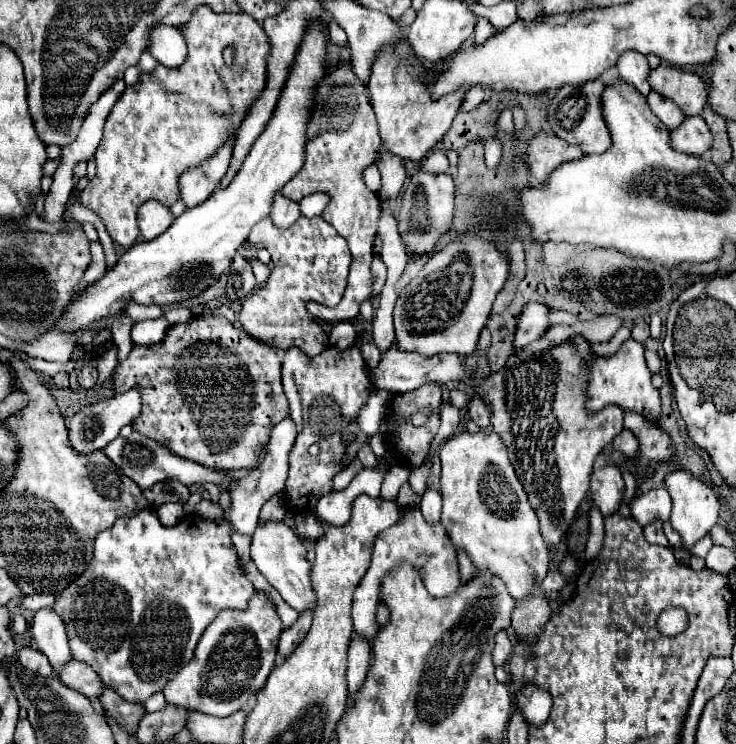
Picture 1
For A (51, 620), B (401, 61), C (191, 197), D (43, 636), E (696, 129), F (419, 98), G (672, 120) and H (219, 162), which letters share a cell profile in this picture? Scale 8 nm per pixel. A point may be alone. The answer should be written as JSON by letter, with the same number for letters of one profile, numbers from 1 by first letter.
{"A":1,"B":2,"C":3,"D":1,"E":4,"F":2,"G":5,"H":3}

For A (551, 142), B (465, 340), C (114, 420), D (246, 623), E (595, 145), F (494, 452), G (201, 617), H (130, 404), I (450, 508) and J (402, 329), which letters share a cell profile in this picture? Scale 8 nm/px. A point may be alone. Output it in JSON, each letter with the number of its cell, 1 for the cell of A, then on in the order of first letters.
{"A":1,"B":2,"C":3,"D":4,"E":5,"F":6,"G":7,"H":3,"I":6,"J":2}

